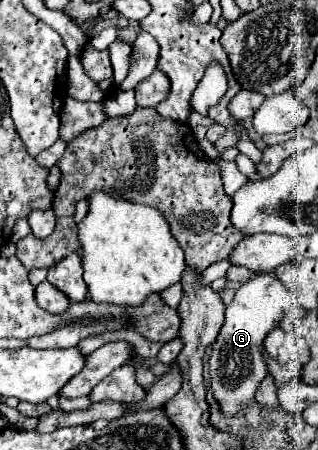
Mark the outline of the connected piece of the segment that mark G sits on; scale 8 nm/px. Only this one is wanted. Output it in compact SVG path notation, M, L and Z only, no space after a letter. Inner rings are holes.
M257 274L247 284L243 284L233 302L225 310L225 324L221 326L215 342L211 344L209 356L209 374L211 388L221 406L223 416L231 418L243 412L247 406L255 404L255 392L263 378L269 374L269 368L263 358L263 340L277 328L289 310L289 292L279 284L275 274Z

